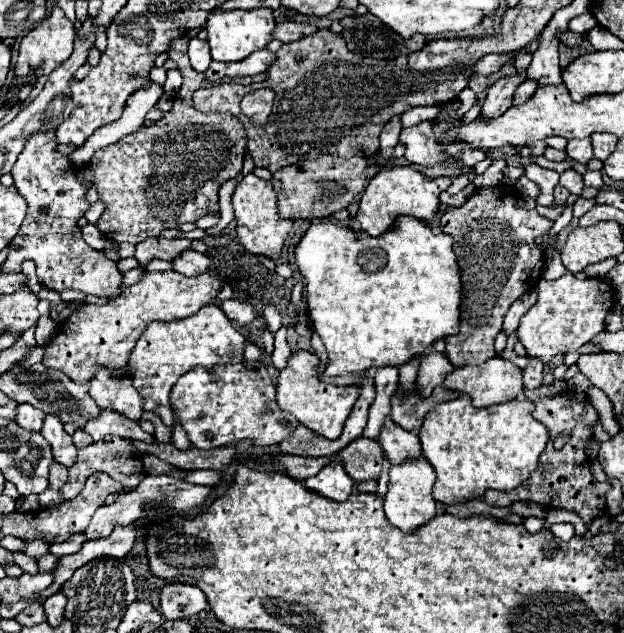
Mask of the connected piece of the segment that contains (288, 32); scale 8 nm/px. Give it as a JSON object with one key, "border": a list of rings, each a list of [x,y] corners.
{"border":[[[283,22],[283,24],[277,24],[275,30],[273,30],[273,38],[281,40],[281,42],[295,42],[295,40],[301,40],[303,36],[309,36],[313,34],[317,28],[313,24],[297,24],[297,22]]]}

